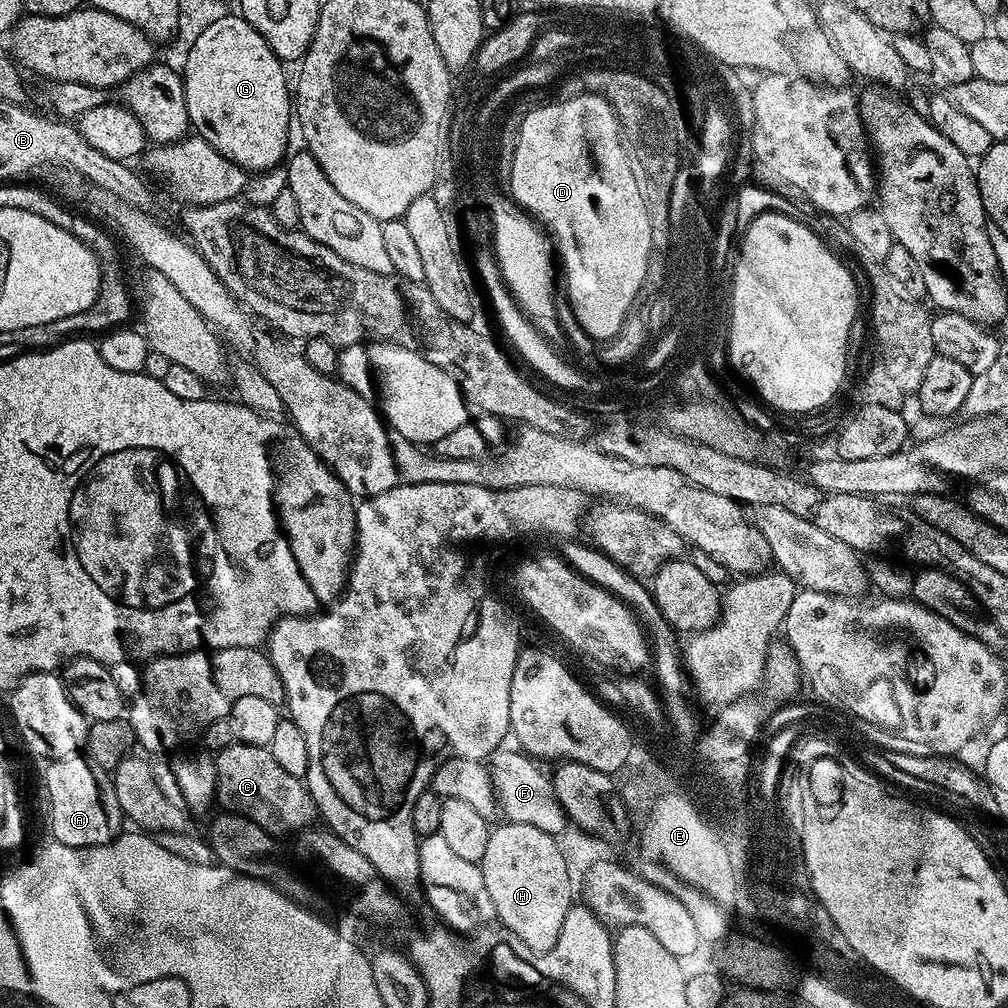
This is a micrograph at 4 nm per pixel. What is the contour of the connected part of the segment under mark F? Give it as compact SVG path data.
M523 751L492 753L487 765L492 784L496 787L498 808L503 819L513 824L534 826L538 830L546 830L546 834L559 837L564 827L569 827L568 815L562 810L558 798L554 794L551 775L539 768L537 761Z

